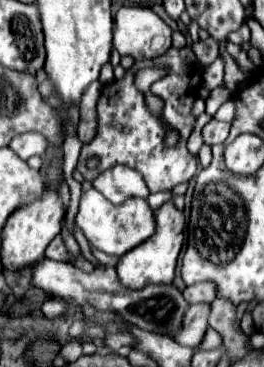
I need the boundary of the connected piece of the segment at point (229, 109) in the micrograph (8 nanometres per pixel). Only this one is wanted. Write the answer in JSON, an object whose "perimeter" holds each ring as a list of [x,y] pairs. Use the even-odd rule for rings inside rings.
{"perimeter":[[[229,99],[229,101],[225,101],[221,107],[219,107],[219,111],[215,113],[215,119],[219,119],[219,121],[233,121],[235,119],[235,103]]]}

